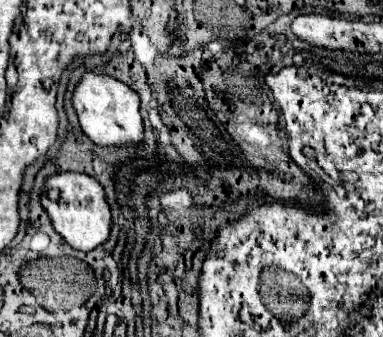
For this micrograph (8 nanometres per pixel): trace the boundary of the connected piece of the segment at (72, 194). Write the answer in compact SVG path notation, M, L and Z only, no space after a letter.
M58 172L50 176L40 190L40 204L48 214L54 230L74 248L82 252L90 252L96 246L104 244L110 234L110 208L104 200L104 190L100 182L88 174L74 172Z

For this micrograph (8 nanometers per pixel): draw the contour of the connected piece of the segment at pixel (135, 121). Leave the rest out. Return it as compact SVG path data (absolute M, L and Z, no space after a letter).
M86 72L76 84L72 94L72 108L78 114L82 132L100 146L120 146L120 144L140 144L144 140L144 126L140 116L140 98L124 82L106 76Z

